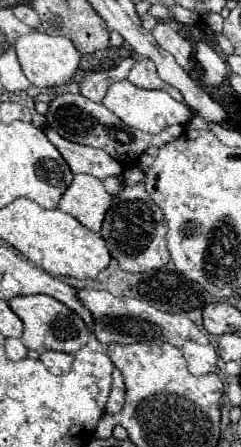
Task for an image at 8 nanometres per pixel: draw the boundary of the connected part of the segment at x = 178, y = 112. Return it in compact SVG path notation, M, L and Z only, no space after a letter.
M127 79L117 81L117 83L113 83L109 87L109 91L107 91L105 99L103 99L103 105L107 109L111 109L121 121L125 121L125 125L129 125L133 129L141 129L141 131L151 133L151 135L161 133L165 127L175 125L175 123L183 125L193 117L191 109L185 103L175 101L169 93L159 91L159 89L155 89L155 91L153 89L143 89L143 87L137 87L137 85L129 83Z

